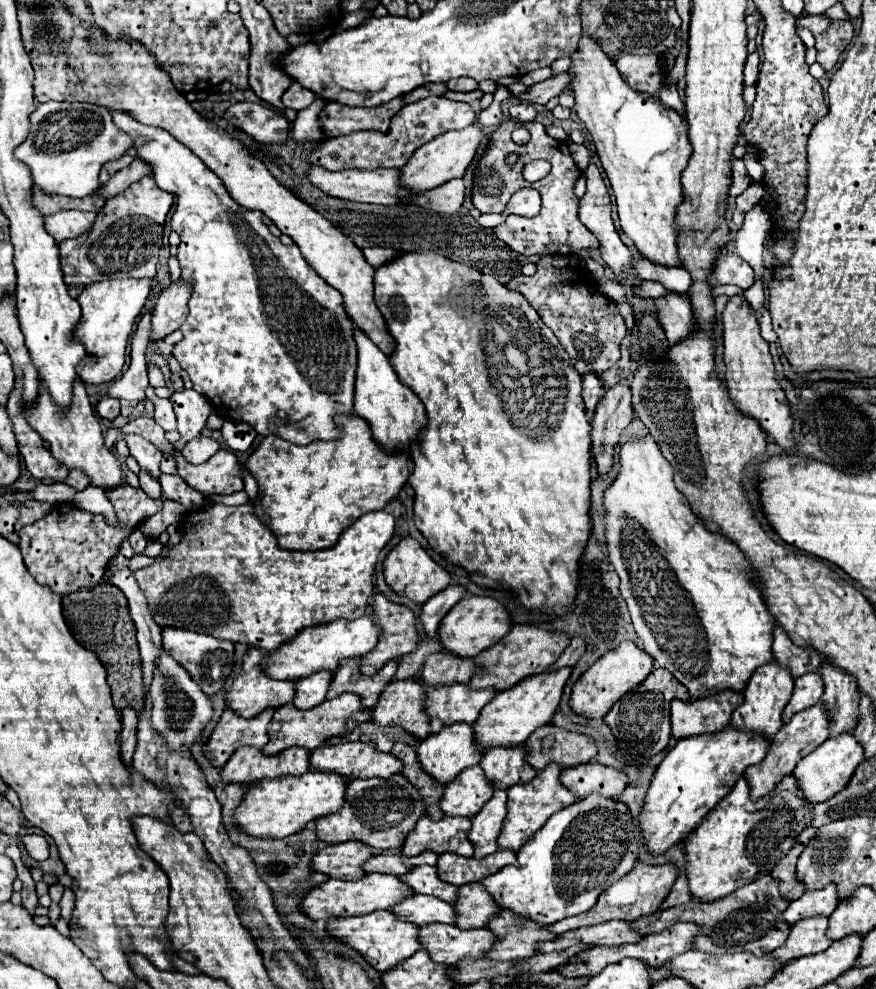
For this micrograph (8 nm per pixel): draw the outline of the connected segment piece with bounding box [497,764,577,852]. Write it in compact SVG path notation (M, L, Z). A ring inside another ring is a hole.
M549 764L547 768L539 770L537 776L527 782L527 784L515 784L513 788L507 790L509 800L507 800L507 818L503 822L501 828L501 836L497 838L497 844L505 850L513 850L517 852L525 842L529 842L533 838L533 834L559 810L567 808L569 804L573 804L577 798L561 786L559 782L559 774L561 768L557 764Z

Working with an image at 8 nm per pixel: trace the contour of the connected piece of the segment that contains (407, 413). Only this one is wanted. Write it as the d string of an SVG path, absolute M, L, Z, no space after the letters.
M355 332L357 350L359 350L359 366L357 366L357 382L355 382L355 414L359 414L369 428L373 428L373 440L385 448L385 452L409 452L411 442L417 440L419 430L427 426L425 406L415 396L411 388L399 382L389 358L361 332Z

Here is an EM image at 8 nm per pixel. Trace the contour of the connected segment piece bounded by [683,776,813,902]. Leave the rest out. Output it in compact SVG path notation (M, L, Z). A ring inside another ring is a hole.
M741 776L731 794L725 796L725 800L705 816L701 826L683 840L691 896L713 902L749 884L749 880L769 874L789 852L801 830L807 828L811 810L813 806L807 804L801 790L797 790L793 776L783 778L771 794L757 802L749 798L749 786Z

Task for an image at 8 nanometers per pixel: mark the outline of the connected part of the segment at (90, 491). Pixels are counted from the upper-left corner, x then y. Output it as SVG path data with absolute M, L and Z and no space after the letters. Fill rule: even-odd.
M87 486L83 492L77 492L77 506L81 506L83 510L89 510L93 514L105 514L109 524L117 524L113 506L109 504L103 488Z

